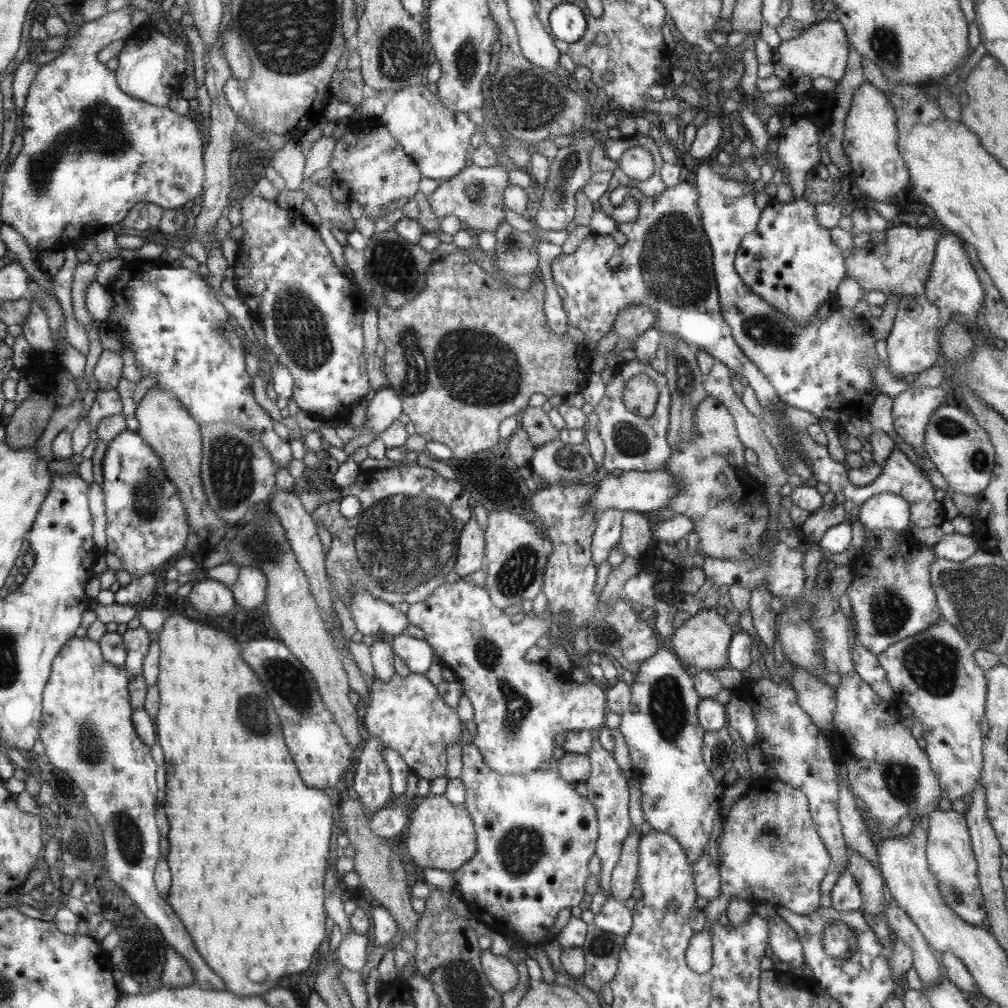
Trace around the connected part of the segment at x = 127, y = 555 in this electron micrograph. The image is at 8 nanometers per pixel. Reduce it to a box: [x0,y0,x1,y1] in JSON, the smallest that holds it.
[104,429,190,579]

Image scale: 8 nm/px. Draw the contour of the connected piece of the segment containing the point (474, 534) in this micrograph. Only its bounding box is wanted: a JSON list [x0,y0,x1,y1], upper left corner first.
[456,518,484,577]

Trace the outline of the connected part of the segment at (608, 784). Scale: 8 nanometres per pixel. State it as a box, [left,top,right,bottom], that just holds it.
[586,739,633,890]

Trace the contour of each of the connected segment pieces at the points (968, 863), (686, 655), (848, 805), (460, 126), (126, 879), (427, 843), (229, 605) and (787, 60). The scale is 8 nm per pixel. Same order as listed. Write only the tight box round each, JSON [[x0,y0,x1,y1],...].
[[926,809,986,926],[668,608,734,671],[838,782,880,870],[378,83,476,182],[41,636,225,991],[405,796,477,872],[187,578,237,618],[771,19,849,86]]

